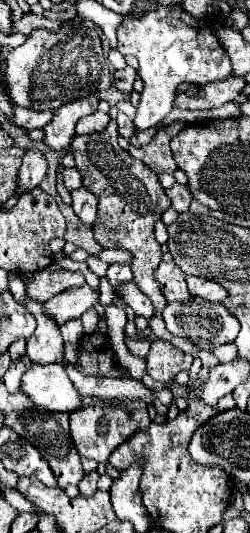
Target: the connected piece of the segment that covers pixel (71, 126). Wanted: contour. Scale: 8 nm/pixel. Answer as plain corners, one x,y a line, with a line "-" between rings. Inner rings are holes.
89,96
77,102
69,102
69,106
61,106
61,110
55,110
53,120
43,128
45,130
43,142
51,150
57,150
57,152
67,150
71,138
75,136
77,120
87,114
93,114
97,110
97,104
99,104
99,98

